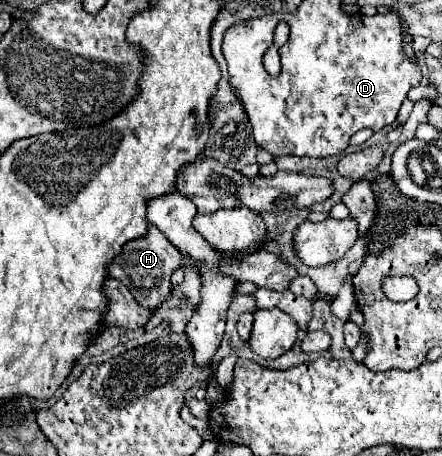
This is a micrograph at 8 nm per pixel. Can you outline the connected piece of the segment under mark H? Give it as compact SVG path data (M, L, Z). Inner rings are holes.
M149 225L147 235L127 241L123 245L121 253L109 263L109 275L125 283L141 305L155 309L169 299L171 293L169 277L179 265L181 265L181 253L165 239L165 235L161 235L161 231L157 231L157 227Z

